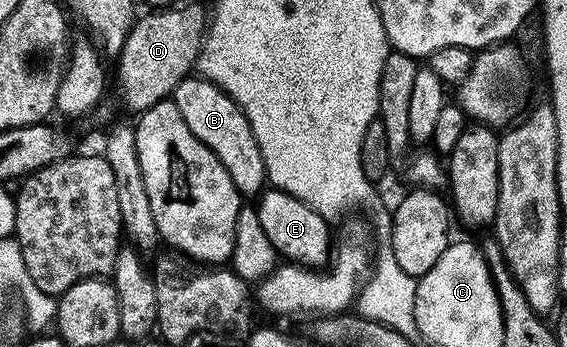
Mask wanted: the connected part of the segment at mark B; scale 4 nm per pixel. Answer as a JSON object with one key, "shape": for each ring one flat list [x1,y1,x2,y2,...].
{"shape":[[190,75,177,84,172,98,175,107,179,107,179,115,183,115,183,123,191,127,191,135,199,139,223,163,227,175,231,175,231,183,246,198,253,199,266,188,265,164,259,151,259,143,251,131,251,123,245,118,245,112,230,99,229,94,222,91,206,77]]}

